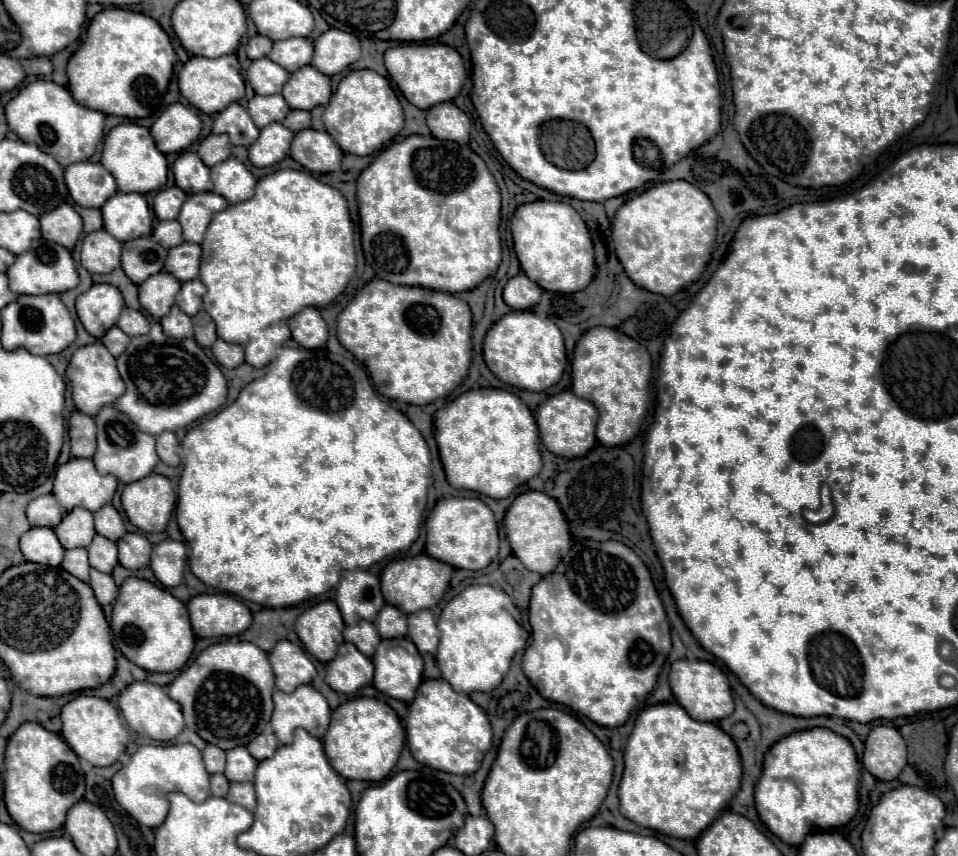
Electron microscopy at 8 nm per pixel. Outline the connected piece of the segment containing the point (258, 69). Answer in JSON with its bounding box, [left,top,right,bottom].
[247,58,289,94]

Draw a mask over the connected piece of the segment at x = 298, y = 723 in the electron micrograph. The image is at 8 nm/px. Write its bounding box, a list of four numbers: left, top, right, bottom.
[271,684,331,744]

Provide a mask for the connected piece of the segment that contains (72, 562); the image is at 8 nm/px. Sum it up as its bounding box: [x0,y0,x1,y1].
[61,548,91,582]

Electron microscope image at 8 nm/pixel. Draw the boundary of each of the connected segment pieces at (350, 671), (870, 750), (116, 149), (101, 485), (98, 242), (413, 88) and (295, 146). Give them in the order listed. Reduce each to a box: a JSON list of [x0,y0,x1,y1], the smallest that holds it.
[[325,644,371,694],[863,726,907,780],[101,124,167,194],[53,458,117,512],[81,230,121,274],[385,44,465,110],[291,130,343,172]]

